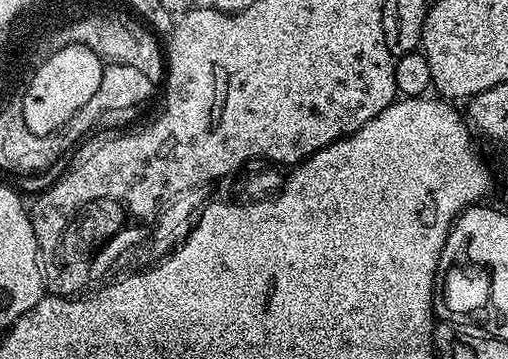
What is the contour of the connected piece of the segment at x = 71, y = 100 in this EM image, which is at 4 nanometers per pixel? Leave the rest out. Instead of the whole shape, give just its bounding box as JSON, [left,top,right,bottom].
[20,44,103,136]

